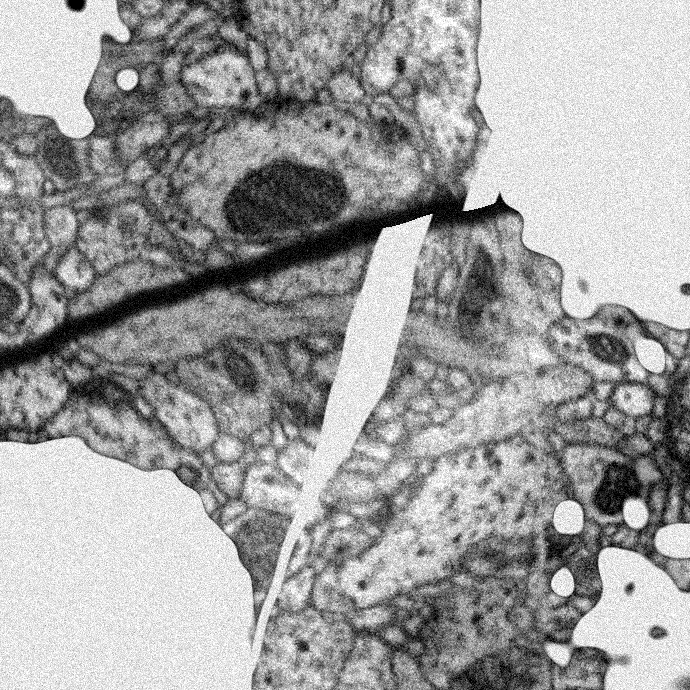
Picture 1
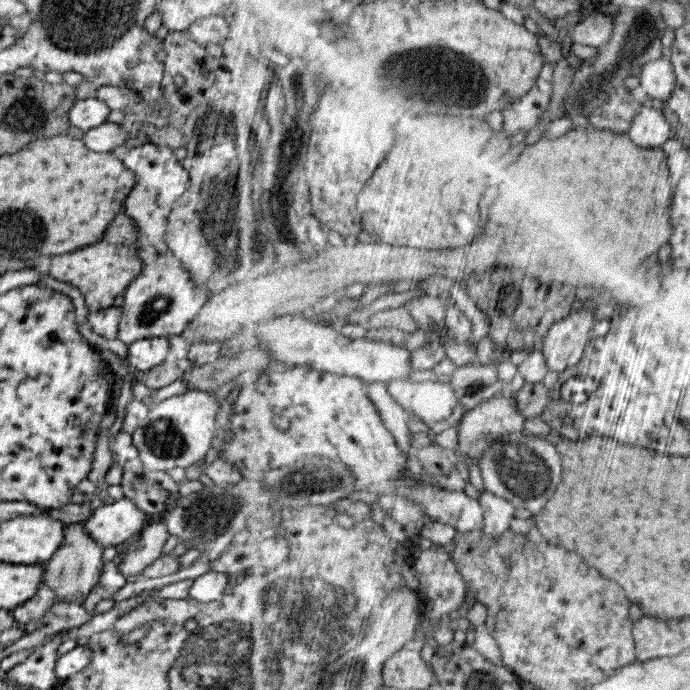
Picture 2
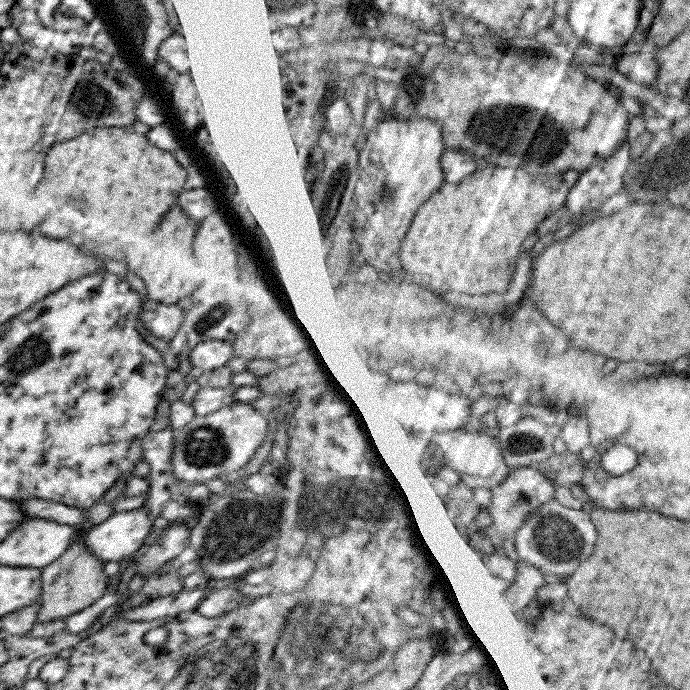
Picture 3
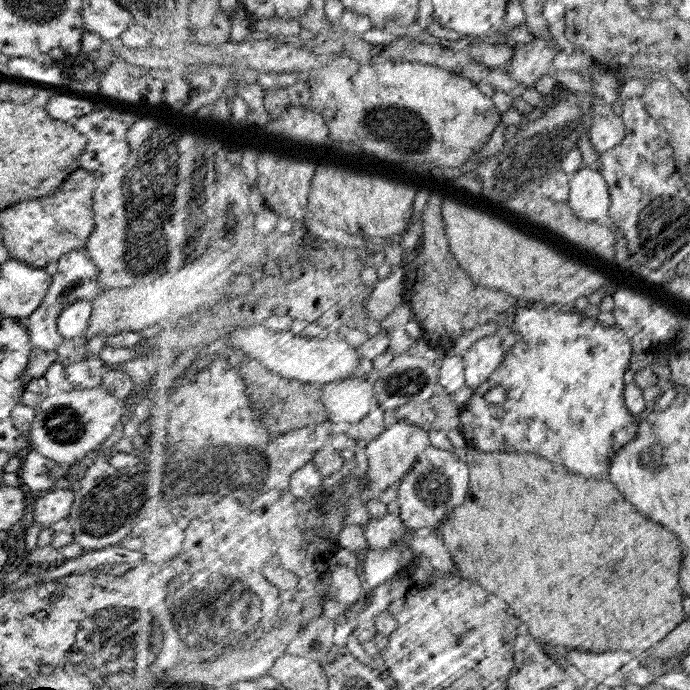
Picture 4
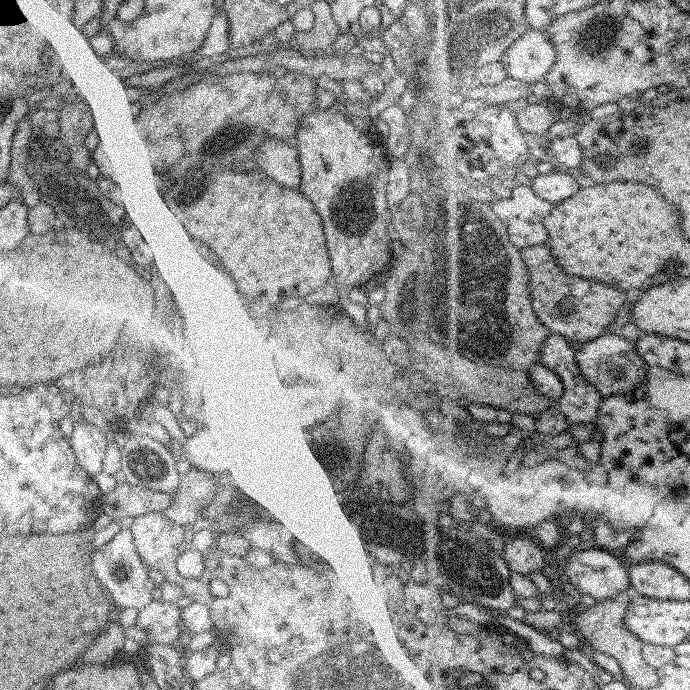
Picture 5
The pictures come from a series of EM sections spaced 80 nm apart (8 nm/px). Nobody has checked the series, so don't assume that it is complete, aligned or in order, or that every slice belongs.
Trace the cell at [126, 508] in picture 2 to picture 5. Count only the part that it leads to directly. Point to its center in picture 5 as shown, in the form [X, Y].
[602, 575]

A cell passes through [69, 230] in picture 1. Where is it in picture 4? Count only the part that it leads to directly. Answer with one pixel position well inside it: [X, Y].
[608, 134]

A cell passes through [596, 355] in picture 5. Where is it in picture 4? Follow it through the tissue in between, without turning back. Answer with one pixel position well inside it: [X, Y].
[17, 292]

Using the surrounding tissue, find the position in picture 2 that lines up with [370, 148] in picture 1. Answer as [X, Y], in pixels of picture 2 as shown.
[342, 37]

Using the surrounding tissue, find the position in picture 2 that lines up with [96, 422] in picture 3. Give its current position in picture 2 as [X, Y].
[56, 428]

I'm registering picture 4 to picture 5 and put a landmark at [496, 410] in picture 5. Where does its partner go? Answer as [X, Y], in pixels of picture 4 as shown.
[121, 340]

